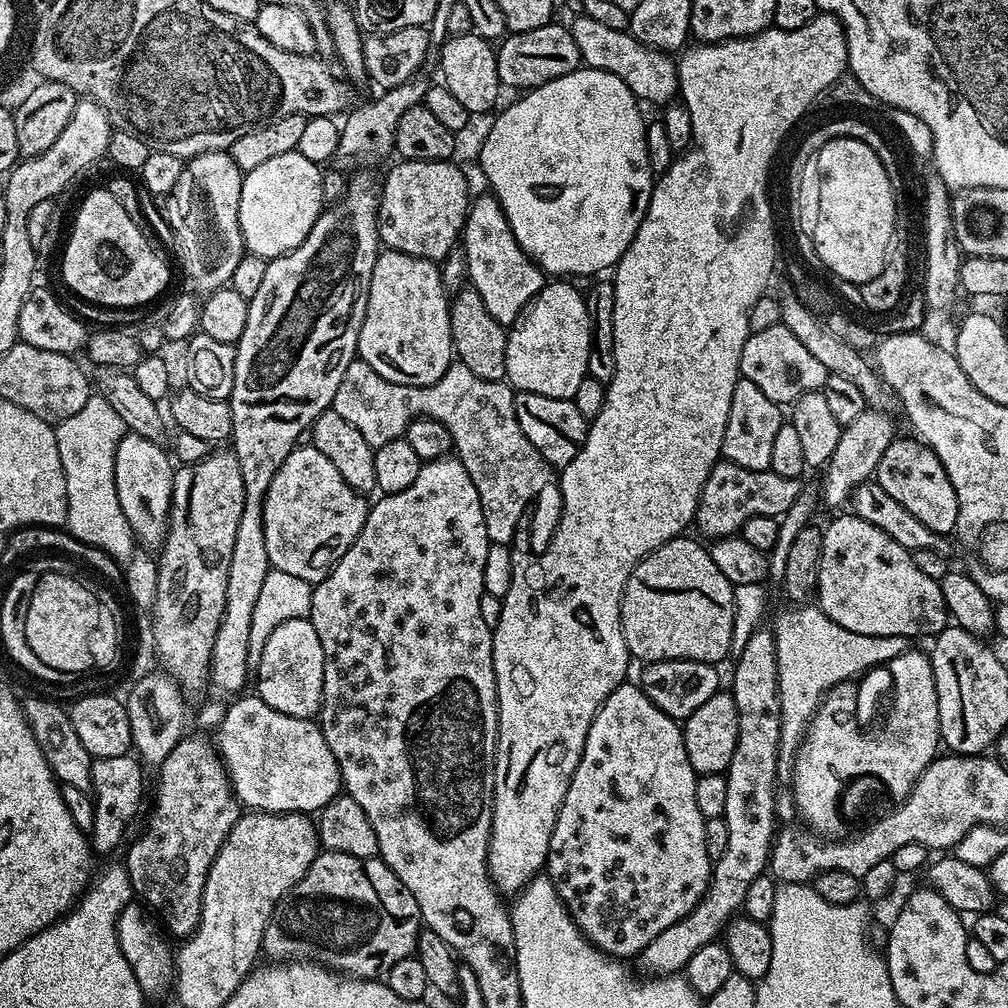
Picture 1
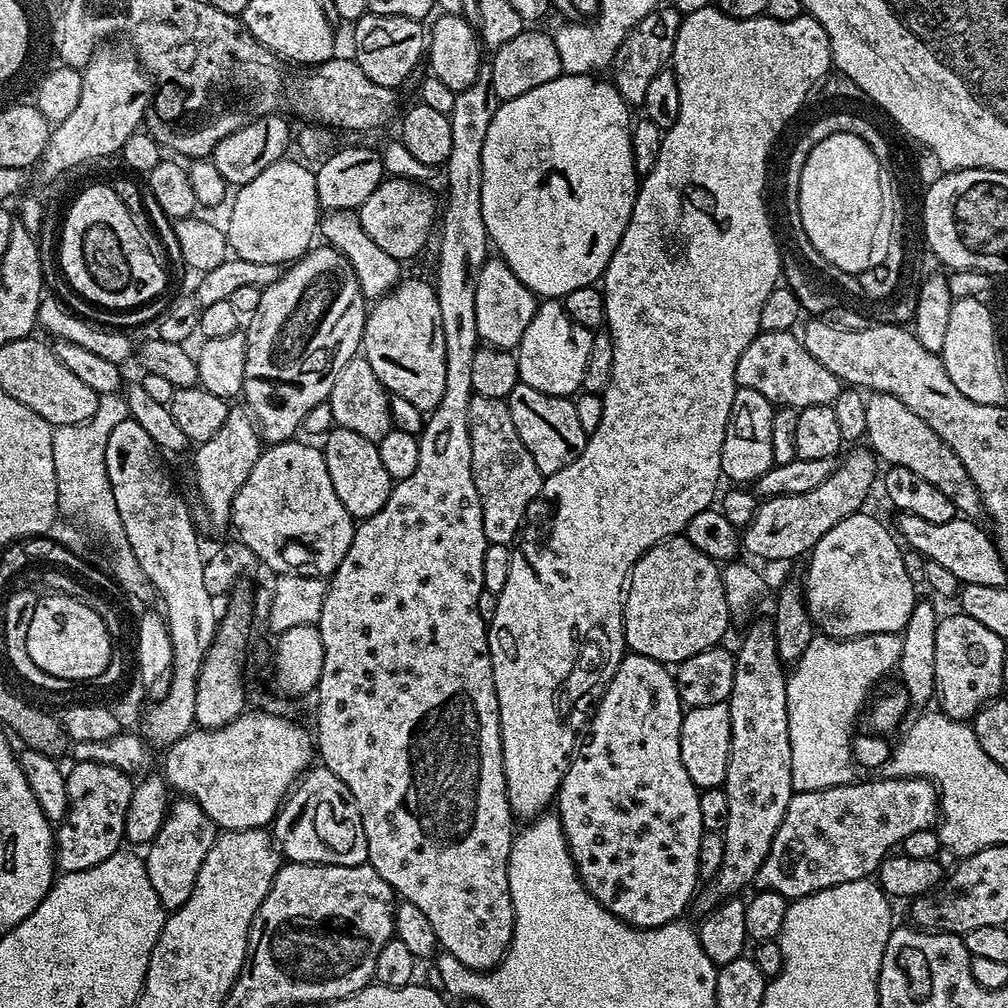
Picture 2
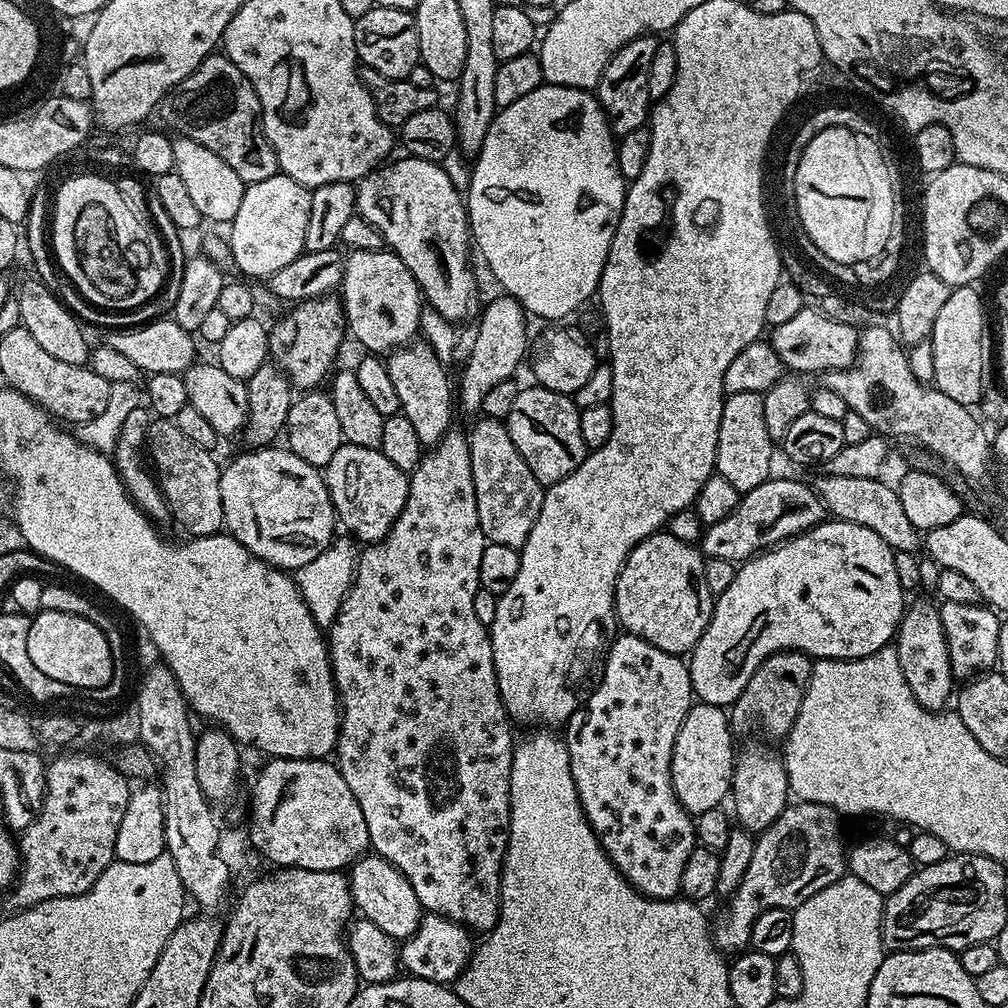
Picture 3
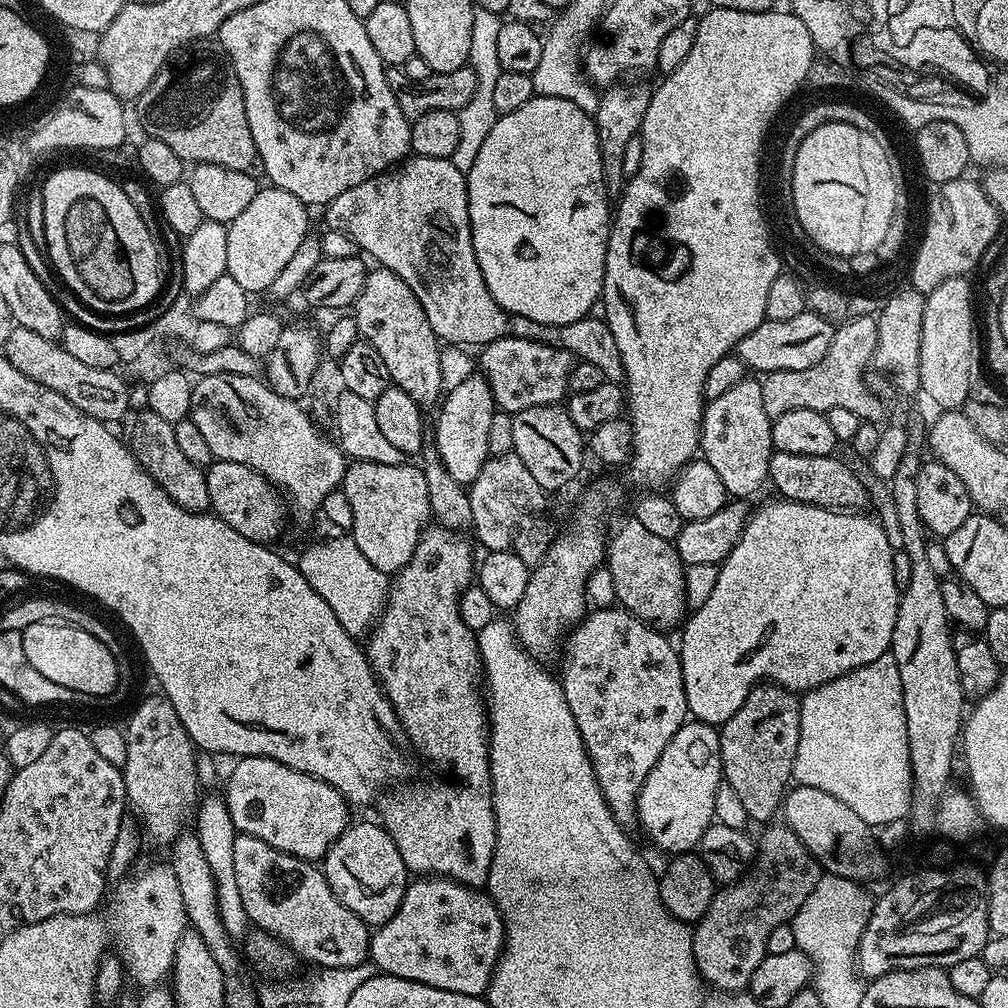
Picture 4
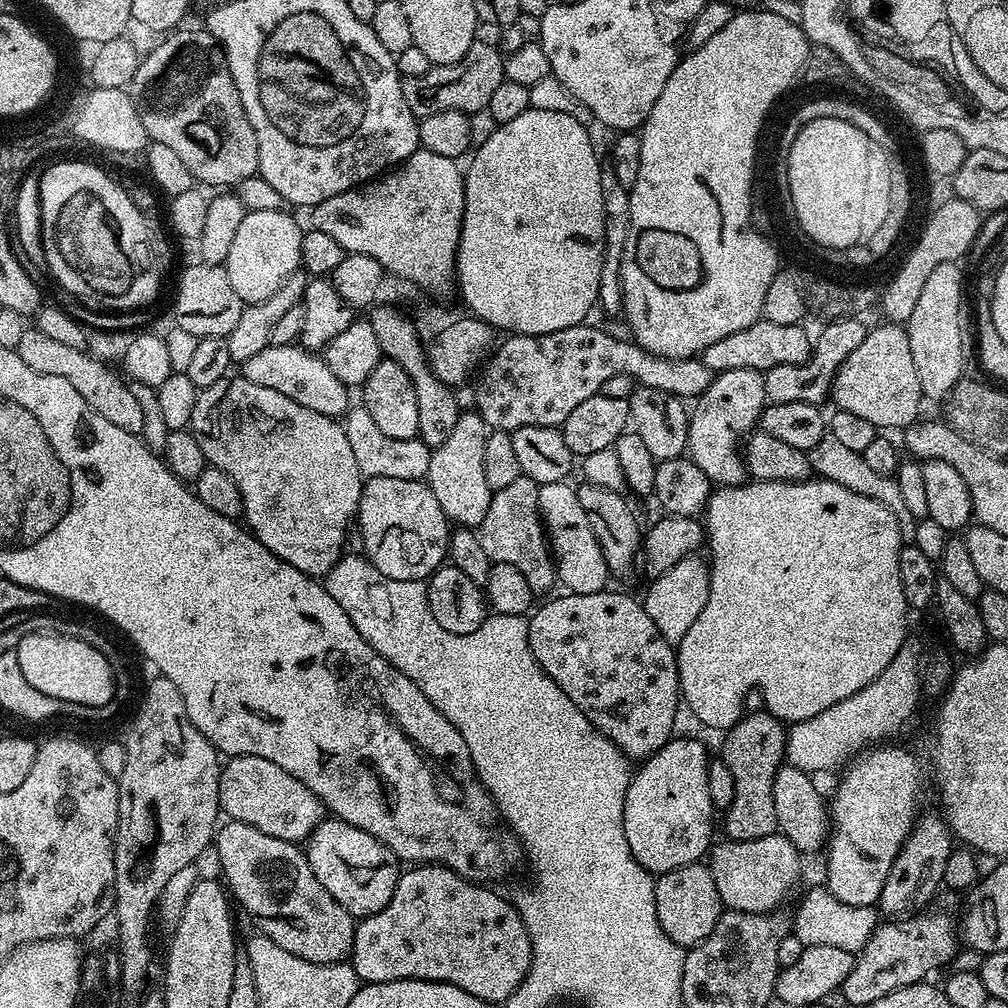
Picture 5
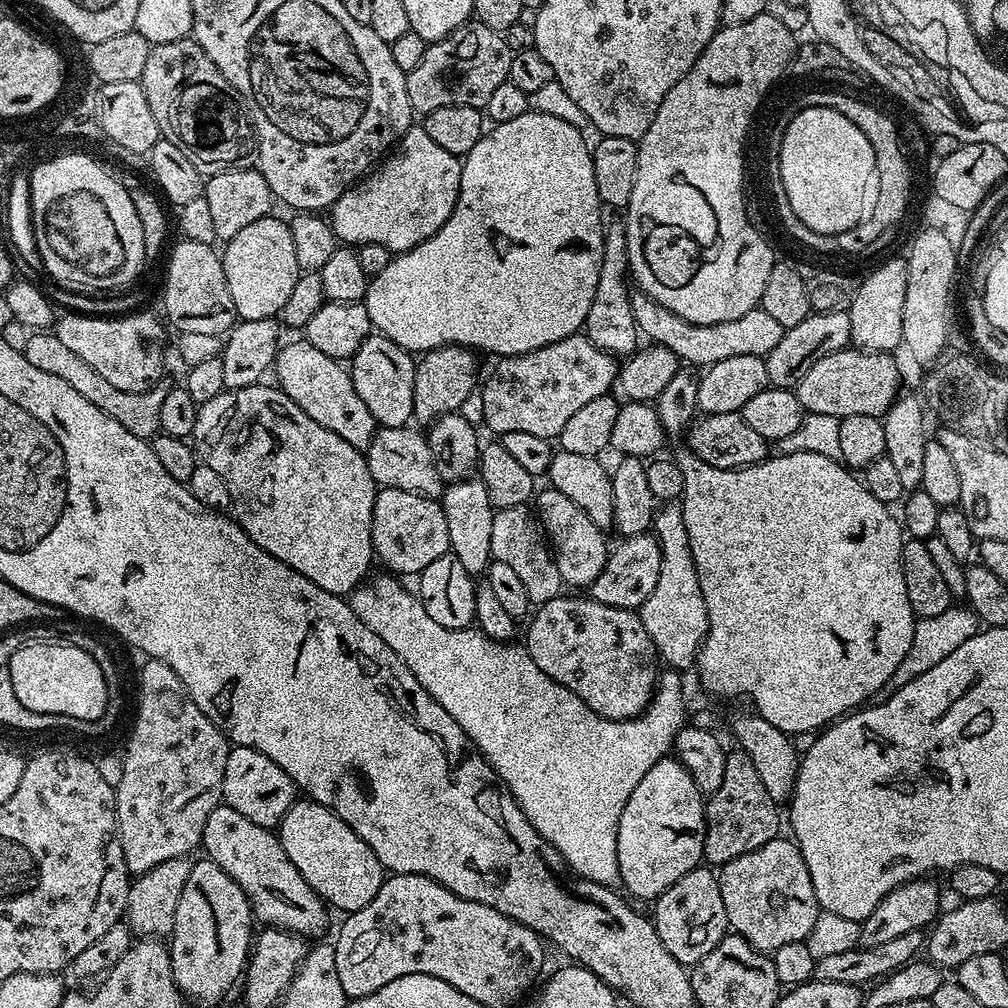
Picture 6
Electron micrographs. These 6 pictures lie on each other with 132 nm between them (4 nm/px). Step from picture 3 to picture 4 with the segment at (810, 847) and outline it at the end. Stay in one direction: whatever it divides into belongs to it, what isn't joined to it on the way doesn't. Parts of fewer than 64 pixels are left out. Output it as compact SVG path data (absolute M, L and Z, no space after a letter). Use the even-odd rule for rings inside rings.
M776 823L768 826L773 826L773 828L766 829L764 837L758 840L758 851L748 871L739 880L717 891L704 917L695 921L692 928L694 960L700 970L700 975L713 989L733 994L747 989L749 978L768 955L766 938L770 938L770 930L774 930L774 926L789 923L802 906L802 902L810 898L810 890L814 890L814 886L822 882L820 863L810 855L804 843L798 838L798 834L788 828L787 824Z

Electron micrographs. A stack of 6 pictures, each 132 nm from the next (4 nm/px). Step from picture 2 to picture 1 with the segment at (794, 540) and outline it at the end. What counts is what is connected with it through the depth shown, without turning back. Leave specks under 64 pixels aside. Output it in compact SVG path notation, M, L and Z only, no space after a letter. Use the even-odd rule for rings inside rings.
M866 408L858 418L845 425L840 432L837 449L825 464L820 481L821 501L824 506L838 508L851 499L854 489L867 483L876 473L878 462L886 447L896 438L894 424L881 409Z

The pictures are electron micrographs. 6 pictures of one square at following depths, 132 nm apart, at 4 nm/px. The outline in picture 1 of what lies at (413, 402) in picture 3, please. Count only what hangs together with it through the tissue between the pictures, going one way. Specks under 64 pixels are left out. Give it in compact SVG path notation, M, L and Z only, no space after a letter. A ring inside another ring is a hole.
M391 250L381 251L376 257L356 350L359 359L390 382L430 386L454 362L450 292L444 287L440 269L437 261Z

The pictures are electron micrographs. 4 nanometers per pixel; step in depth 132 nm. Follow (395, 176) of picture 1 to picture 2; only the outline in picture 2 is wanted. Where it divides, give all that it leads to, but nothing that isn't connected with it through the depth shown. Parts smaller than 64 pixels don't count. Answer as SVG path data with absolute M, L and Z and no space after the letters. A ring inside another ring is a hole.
M396 176L393 180L384 178L377 189L358 209L362 230L366 230L368 237L390 258L401 262L416 260L424 251L427 238L438 224L438 200L427 192L420 184L412 180L403 180Z

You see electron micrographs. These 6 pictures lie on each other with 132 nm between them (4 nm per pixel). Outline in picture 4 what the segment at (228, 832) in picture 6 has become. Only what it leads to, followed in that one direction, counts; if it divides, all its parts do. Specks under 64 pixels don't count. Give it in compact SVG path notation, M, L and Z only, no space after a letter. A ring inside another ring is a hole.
M237 834L234 838L234 875L238 882L238 894L242 894L242 906L246 906L249 921L284 941L295 955L297 952L310 963L320 964L316 966L321 969L358 966L369 959L369 925L332 893L323 871L313 861L286 854L262 842L262 838Z

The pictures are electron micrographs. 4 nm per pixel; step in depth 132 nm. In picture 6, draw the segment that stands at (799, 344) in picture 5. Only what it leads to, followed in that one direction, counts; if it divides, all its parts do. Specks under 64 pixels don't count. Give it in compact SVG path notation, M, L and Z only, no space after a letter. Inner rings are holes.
M639 290L632 292L632 309L634 310L634 322L641 333L649 336L652 344L661 344L676 355L685 365L700 364L707 366L714 362L722 362L726 358L738 358L741 354L754 354L755 356L768 356L778 342L782 342L786 329L778 326L775 318L770 318L766 310L756 307L742 318L734 318L730 322L718 322L717 324L695 324L686 322L686 318L678 318L666 306L654 302L654 298L647 296Z

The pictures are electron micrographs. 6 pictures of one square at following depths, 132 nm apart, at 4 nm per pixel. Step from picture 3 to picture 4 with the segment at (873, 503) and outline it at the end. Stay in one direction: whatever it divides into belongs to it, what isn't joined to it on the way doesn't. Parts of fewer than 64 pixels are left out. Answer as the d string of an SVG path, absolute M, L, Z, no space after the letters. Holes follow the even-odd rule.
M773 453L768 467L769 481L791 503L818 505L833 510L856 510L866 502L866 488L859 476L835 455Z

